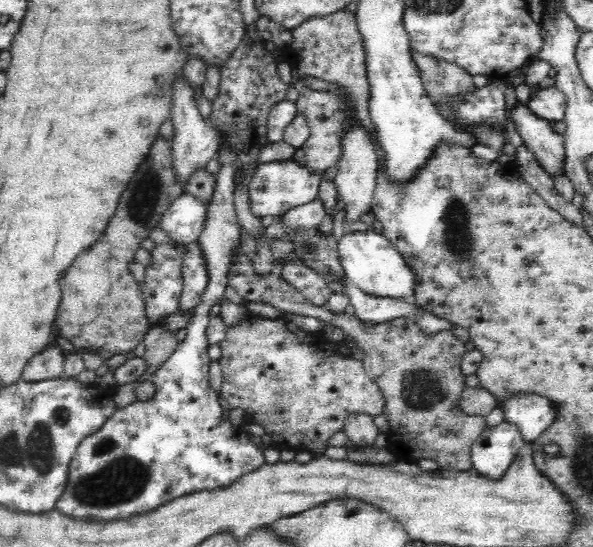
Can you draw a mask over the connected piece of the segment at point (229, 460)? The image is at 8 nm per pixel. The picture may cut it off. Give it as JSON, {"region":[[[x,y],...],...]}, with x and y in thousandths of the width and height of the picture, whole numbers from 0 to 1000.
{"region":[[[368,247],[371,265],[366,276],[369,300],[363,320],[359,360],[351,373],[347,406],[341,430],[332,441],[342,457],[349,486],[349,523],[336,558],[331,558],[314,594],[314,618],[295,633],[285,656],[260,682],[256,698],[263,717],[248,733],[224,735],[197,751],[160,792],[140,801],[130,815],[120,850],[110,901],[96,916],[93,931],[106,943],[147,952],[191,952],[258,936],[283,914],[337,899],[379,892],[403,878],[413,865],[438,856],[449,839],[444,823],[418,797],[410,795],[408,779],[379,768],[379,755],[369,739],[368,718],[352,700],[352,649],[349,647],[349,600],[354,565],[378,541],[386,523],[386,494],[408,461],[406,415],[393,377],[393,324],[400,274],[383,271],[383,252]]]}

